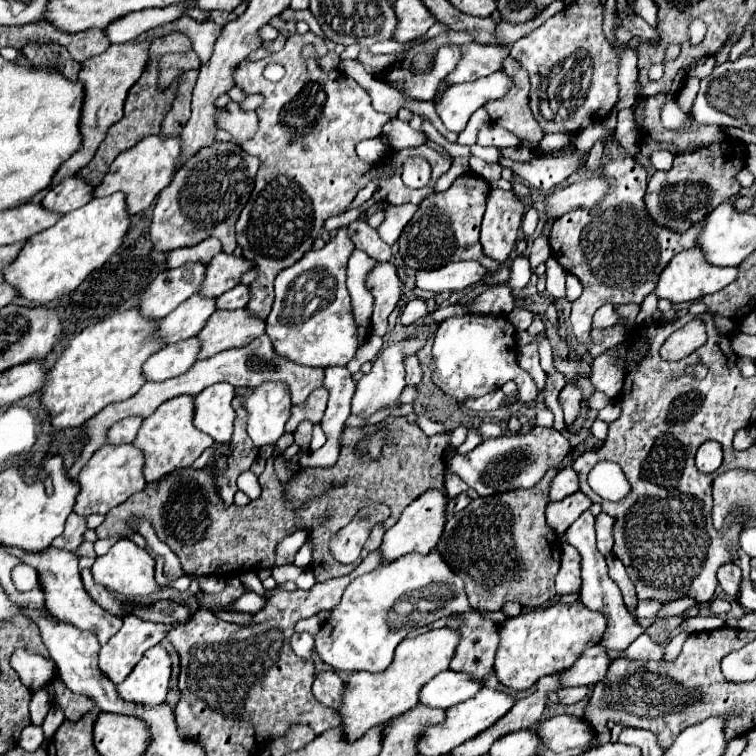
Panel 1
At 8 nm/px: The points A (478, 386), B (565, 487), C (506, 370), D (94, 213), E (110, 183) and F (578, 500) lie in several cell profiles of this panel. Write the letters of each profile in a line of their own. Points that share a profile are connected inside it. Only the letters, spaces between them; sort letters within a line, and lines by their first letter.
A C
B
D
E
F

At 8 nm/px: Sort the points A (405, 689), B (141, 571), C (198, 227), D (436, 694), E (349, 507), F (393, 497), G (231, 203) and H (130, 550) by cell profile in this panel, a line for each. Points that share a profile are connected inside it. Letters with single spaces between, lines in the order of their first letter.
A
B H
C G
D
E F

